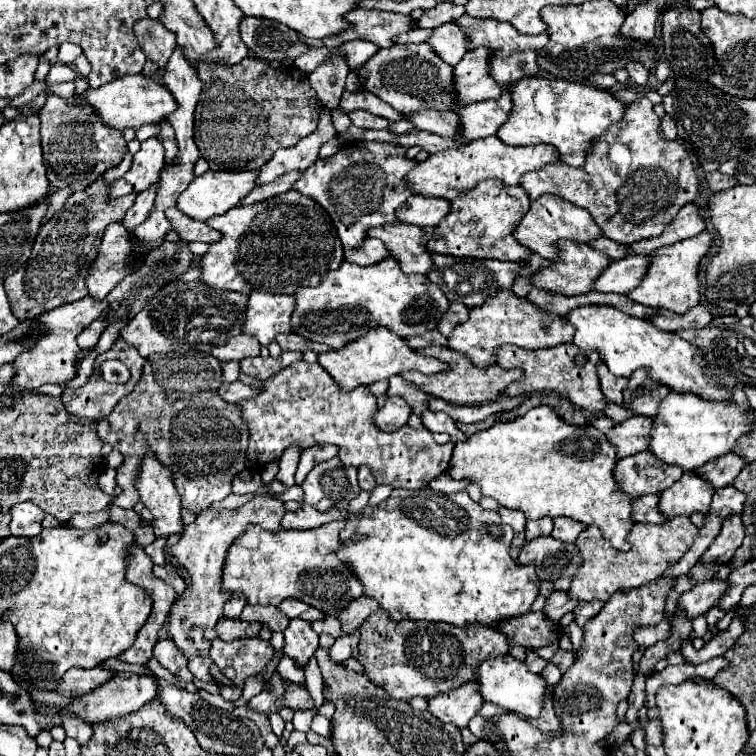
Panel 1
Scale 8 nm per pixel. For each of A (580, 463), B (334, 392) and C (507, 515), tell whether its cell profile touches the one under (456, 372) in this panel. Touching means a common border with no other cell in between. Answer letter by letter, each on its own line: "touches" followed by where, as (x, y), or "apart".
A: apart
B: apart
C: apart

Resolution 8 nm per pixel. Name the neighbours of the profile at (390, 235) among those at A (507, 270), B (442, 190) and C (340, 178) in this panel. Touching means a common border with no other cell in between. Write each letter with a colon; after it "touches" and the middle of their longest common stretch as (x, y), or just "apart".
A: touches (431, 264)
B: apart
C: touches (378, 225)

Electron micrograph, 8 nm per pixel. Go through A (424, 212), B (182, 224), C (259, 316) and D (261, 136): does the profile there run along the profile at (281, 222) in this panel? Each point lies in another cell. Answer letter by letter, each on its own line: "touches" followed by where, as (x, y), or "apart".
A: apart
B: touches (214, 229)
C: touches (270, 293)
D: apart

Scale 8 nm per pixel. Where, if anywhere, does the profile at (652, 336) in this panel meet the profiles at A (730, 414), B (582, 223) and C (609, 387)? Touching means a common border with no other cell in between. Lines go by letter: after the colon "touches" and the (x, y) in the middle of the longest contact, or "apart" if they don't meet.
A: touches (700, 397)
B: apart
C: touches (611, 371)

